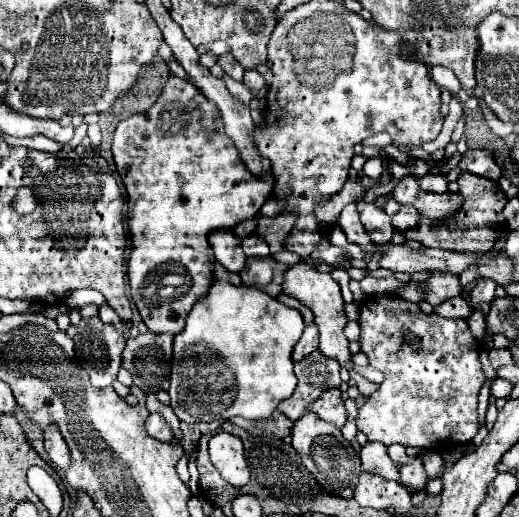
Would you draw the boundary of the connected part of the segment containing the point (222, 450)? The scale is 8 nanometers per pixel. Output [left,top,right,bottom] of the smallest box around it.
[209,433,249,487]

